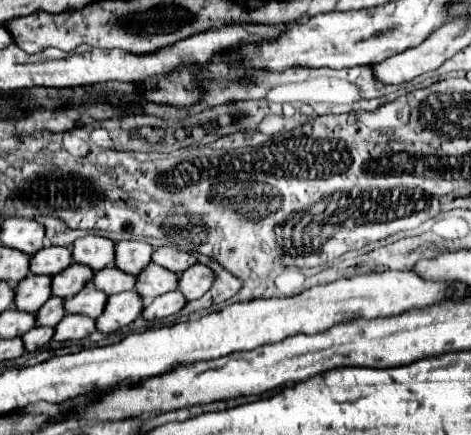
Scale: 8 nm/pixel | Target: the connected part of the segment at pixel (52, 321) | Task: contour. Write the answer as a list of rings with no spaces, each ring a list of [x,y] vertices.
[[[49,298],[41,306],[41,310],[35,312],[35,316],[37,316],[37,326],[55,326],[65,316],[63,300],[61,298]]]

